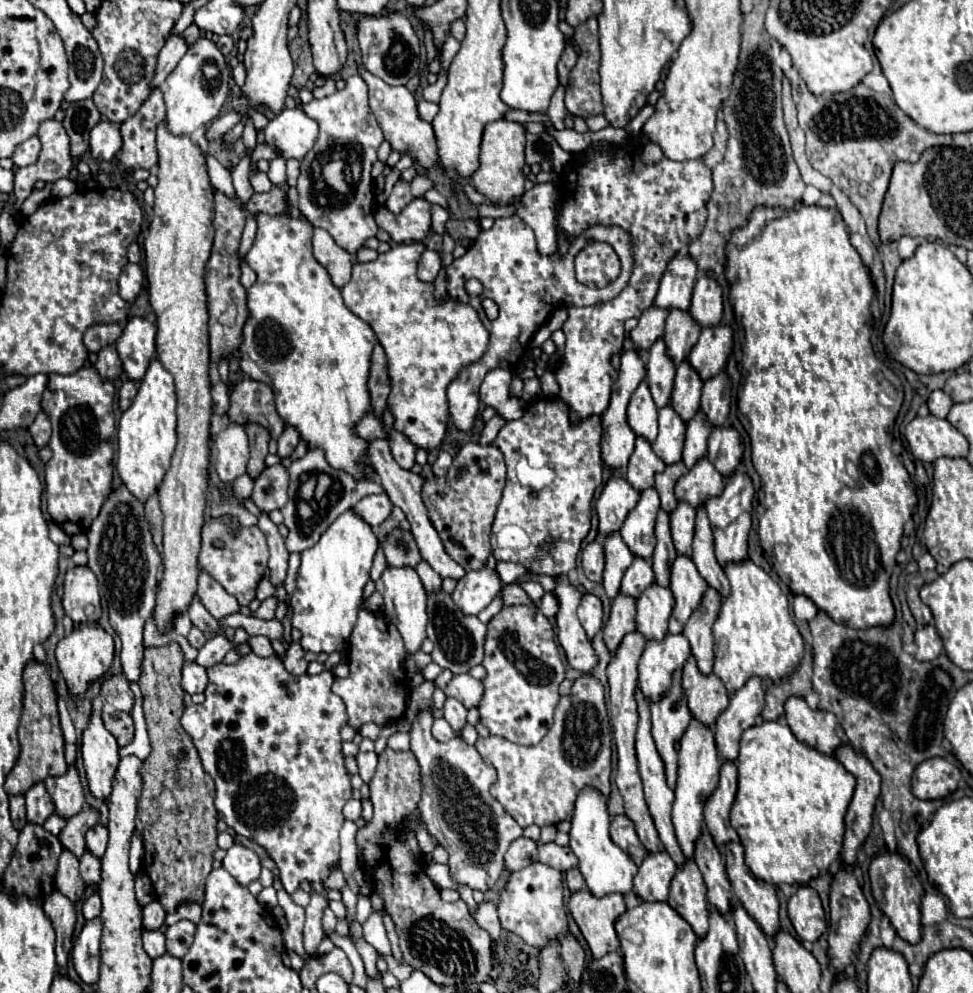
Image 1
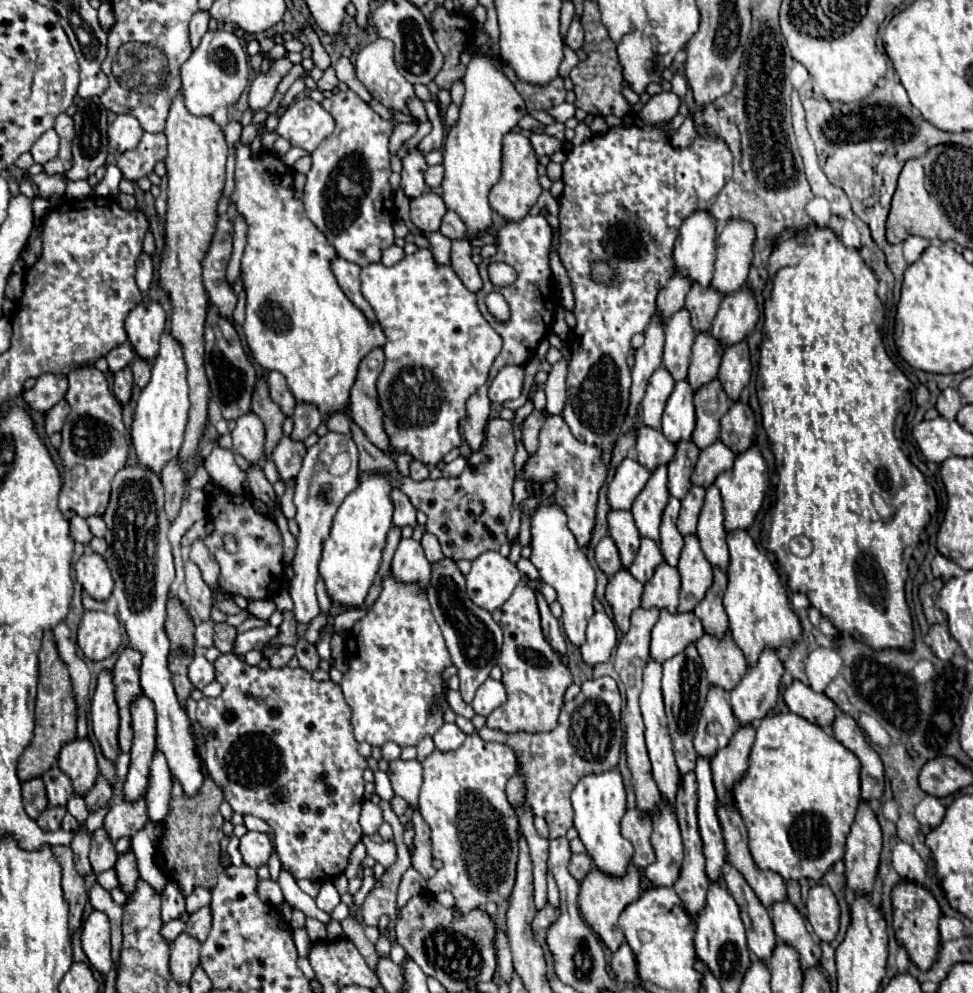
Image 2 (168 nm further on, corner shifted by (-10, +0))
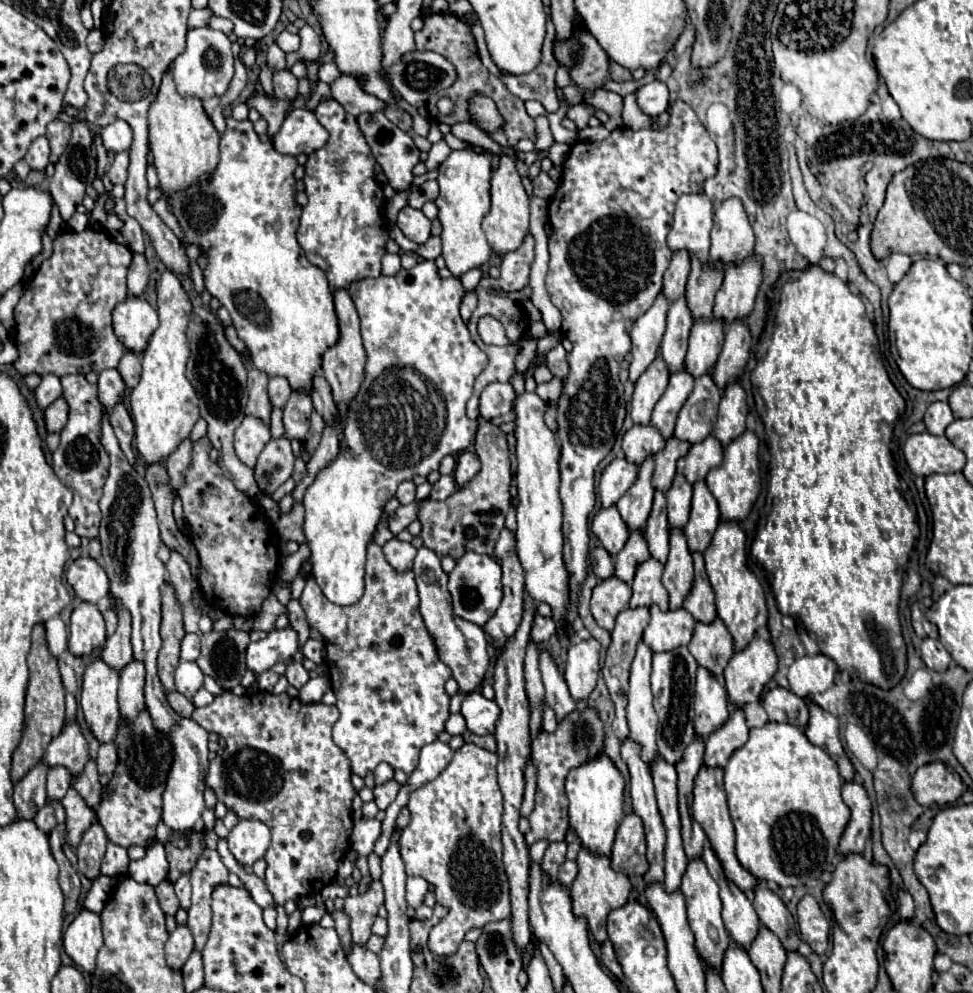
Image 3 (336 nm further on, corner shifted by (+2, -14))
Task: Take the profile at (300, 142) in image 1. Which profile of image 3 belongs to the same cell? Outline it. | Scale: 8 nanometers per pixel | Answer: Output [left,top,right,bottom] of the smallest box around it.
[274,108,328,154]

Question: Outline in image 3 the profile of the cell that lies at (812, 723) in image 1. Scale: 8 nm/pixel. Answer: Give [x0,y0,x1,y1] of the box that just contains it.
[764,688,808,728]

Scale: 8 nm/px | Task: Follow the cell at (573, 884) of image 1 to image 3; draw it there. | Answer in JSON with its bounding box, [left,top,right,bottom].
[558,860,578,888]

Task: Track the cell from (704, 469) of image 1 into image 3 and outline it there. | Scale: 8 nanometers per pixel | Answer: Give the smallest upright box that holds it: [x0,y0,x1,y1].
[678,434,722,484]

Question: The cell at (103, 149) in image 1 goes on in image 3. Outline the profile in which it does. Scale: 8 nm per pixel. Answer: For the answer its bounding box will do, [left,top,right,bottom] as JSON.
[102,120,132,154]

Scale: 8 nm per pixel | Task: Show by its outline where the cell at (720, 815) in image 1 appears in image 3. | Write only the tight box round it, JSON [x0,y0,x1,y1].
[706,708,748,766]

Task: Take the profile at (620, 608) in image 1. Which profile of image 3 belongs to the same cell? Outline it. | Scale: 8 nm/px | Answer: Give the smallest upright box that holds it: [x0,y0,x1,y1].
[590,576,632,630]

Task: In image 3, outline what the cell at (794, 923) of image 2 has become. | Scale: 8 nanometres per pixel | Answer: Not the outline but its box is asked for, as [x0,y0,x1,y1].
[752,878,800,950]

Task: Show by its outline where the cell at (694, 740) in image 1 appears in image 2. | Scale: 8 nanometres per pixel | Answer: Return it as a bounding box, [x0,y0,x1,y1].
[694,686,738,760]

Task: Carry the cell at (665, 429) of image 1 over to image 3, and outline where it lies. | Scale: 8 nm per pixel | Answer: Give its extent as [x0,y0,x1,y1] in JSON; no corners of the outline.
[650,368,694,438]

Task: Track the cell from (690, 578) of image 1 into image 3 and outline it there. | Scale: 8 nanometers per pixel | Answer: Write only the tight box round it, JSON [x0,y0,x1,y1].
[662,528,694,608]

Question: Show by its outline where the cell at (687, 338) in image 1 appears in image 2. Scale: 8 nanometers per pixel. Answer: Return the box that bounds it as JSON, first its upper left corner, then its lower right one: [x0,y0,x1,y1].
[686,284,722,332]

